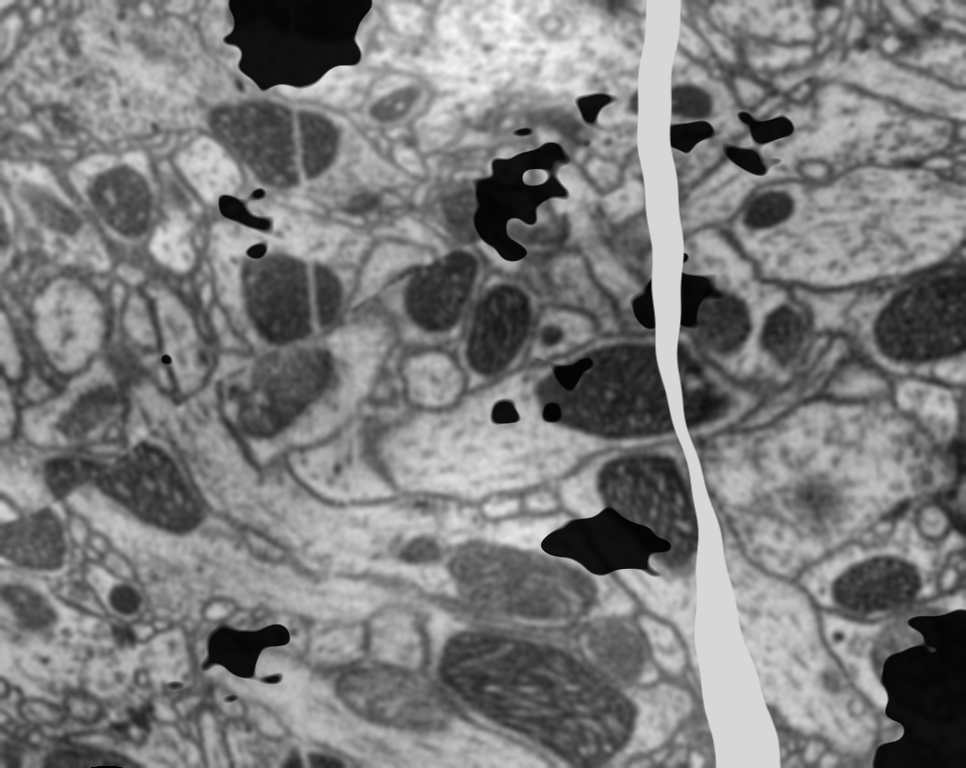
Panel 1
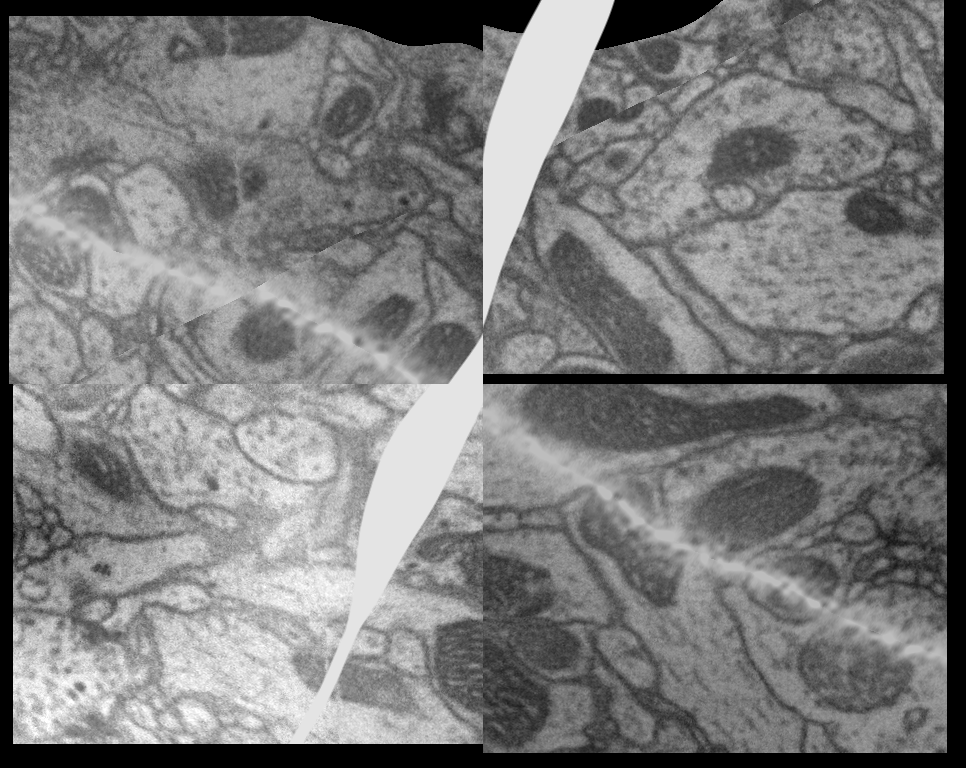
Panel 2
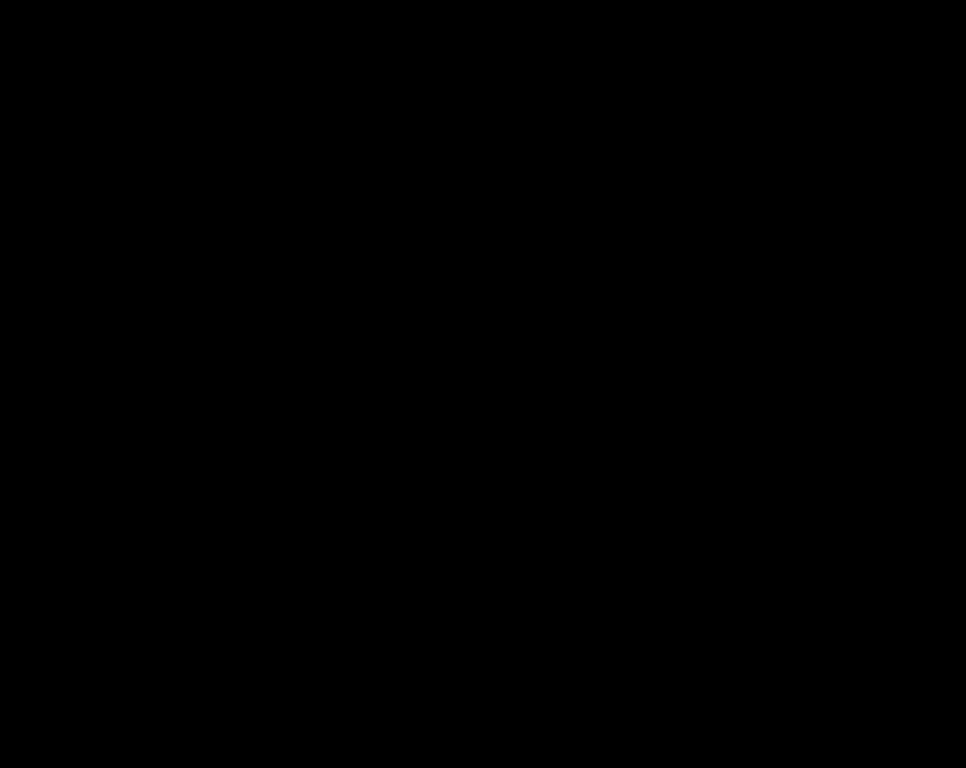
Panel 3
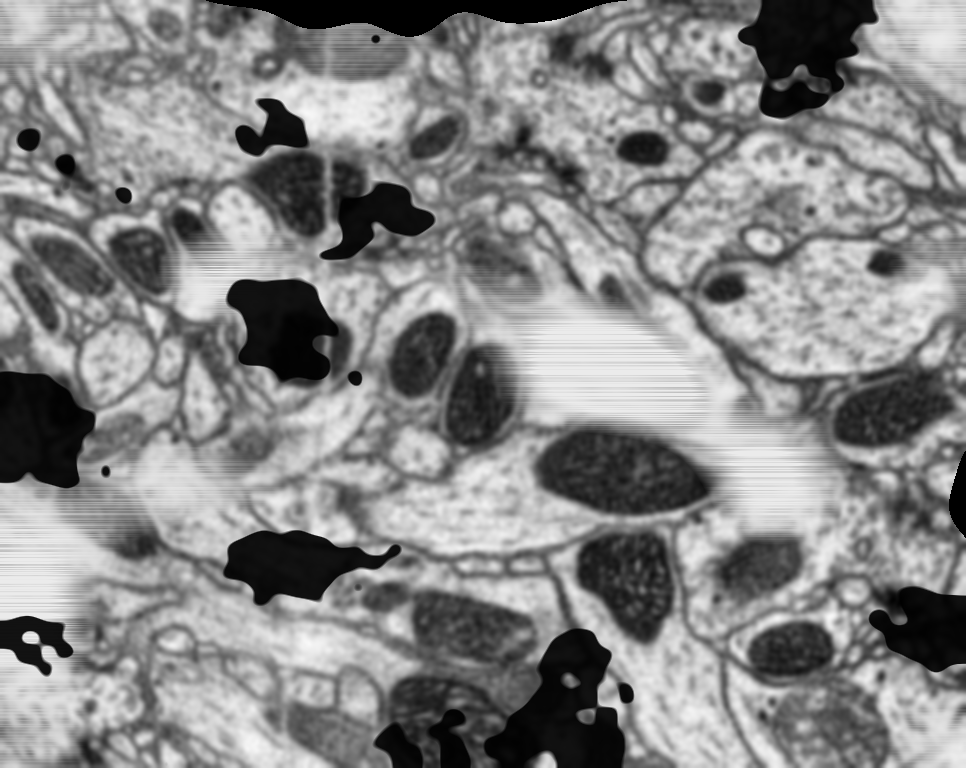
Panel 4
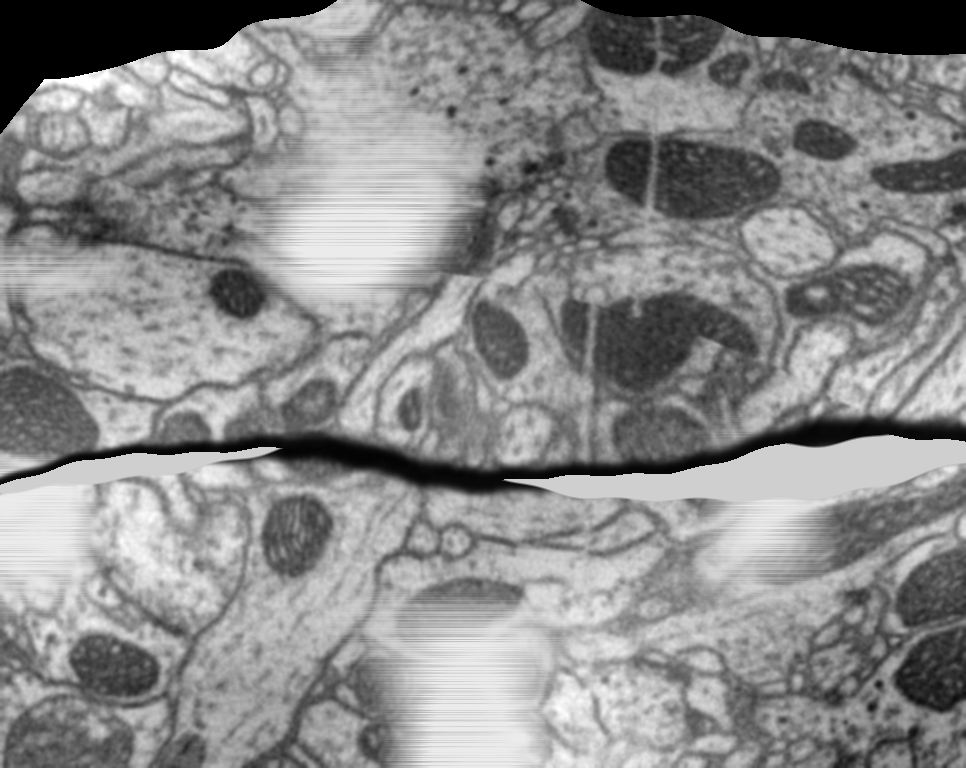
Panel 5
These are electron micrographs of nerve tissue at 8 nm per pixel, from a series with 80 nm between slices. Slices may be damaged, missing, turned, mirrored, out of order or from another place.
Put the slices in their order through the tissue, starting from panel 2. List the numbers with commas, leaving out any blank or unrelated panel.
2, 4, 1, 5

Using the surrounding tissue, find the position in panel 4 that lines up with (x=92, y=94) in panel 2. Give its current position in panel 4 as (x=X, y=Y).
(x=176, y=115)

